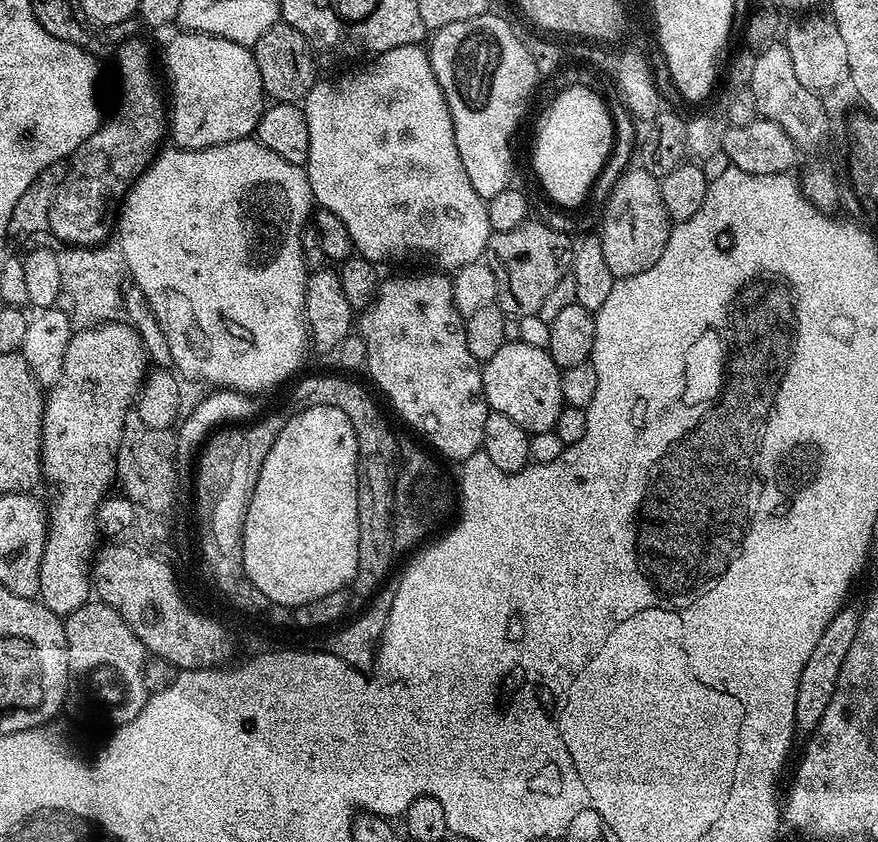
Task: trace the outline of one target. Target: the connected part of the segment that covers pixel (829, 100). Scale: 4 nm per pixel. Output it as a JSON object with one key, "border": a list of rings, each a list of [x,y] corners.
{"border":[[[808,14],[797,23],[792,23],[786,30],[784,45],[790,54],[794,74],[798,82],[819,98],[823,108],[831,119],[842,117],[855,103],[858,97],[850,74],[849,58],[846,55],[846,42],[838,32],[834,20],[827,15]]]}

